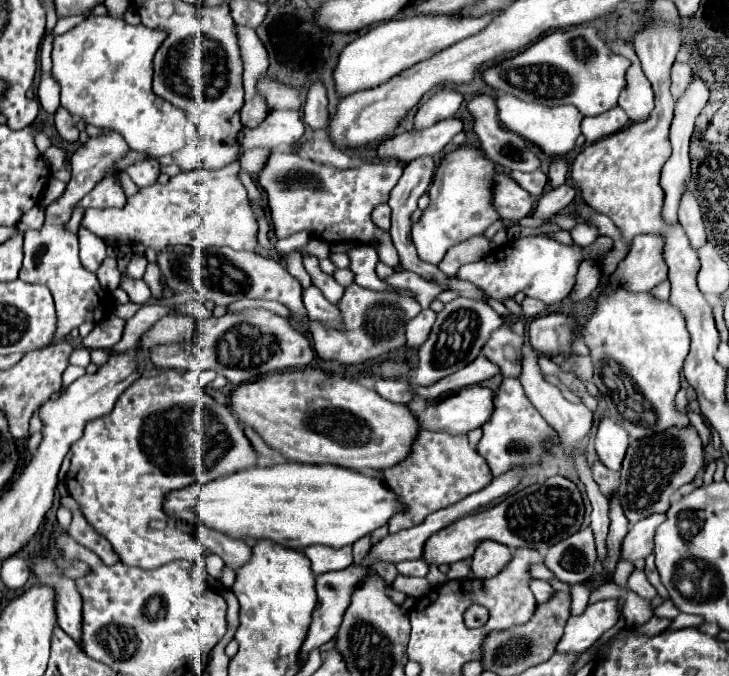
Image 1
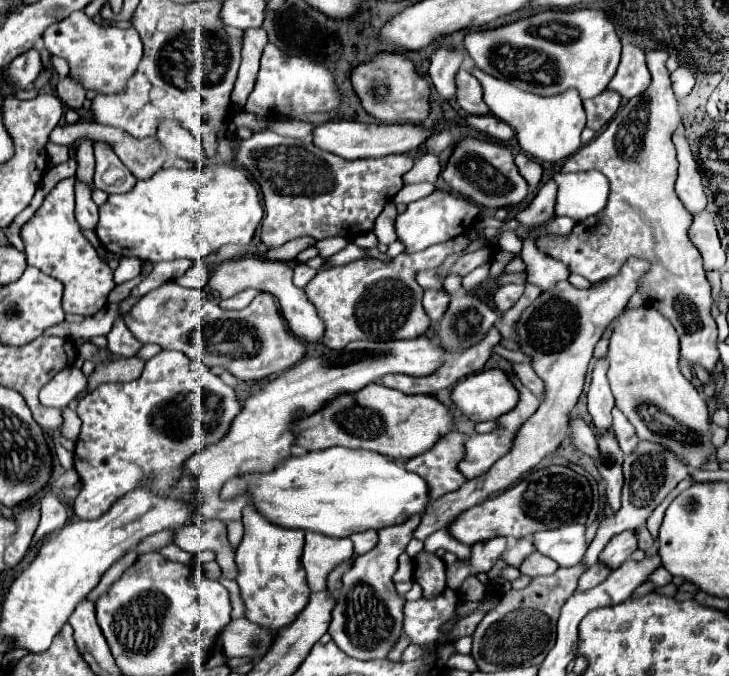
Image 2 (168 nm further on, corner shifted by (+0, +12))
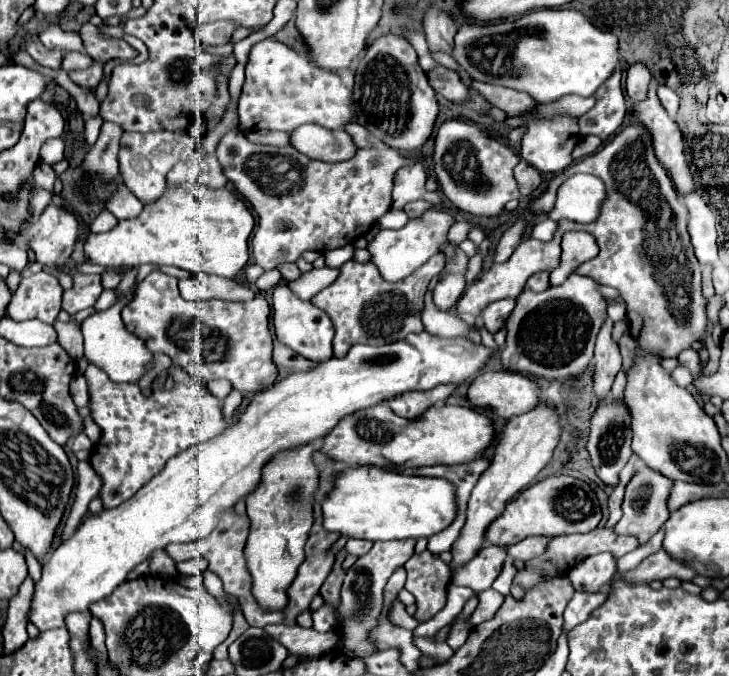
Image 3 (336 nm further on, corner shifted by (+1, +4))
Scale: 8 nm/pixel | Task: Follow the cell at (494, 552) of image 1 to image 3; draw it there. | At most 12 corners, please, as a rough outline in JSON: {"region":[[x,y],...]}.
{"region":[[483,546],[455,572],[451,584],[475,592],[491,588],[505,548]]}

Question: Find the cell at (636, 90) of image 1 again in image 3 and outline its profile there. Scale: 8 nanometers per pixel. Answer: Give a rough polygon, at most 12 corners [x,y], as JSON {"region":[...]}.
{"region":[[635,62],[627,68],[625,90],[633,104],[647,98],[651,72]]}

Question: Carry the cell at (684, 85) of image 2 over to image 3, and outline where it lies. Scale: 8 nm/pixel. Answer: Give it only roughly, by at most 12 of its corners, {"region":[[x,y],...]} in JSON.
{"region":[[659,86],[657,96],[671,118],[679,110],[679,96],[673,88]]}

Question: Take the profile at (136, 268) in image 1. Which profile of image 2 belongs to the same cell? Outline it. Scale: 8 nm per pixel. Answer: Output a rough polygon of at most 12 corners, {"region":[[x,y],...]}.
{"region":[[122,258],[114,282],[122,284],[140,274],[140,258]]}

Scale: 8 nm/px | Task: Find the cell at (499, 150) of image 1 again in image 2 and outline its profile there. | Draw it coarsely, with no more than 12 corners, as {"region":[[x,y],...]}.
{"region":[[466,70],[456,74],[456,100],[468,114],[490,112],[480,82]]}

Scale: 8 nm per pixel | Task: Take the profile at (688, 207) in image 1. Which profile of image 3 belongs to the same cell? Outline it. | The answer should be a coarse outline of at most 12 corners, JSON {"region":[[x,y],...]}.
{"region":[[658,84],[633,108],[679,194],[697,182],[683,134],[659,104]]}

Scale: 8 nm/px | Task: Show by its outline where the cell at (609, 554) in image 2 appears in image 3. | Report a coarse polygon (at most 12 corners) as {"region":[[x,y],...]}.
{"region":[[595,554],[569,570],[575,590],[599,592],[617,572],[617,558]]}

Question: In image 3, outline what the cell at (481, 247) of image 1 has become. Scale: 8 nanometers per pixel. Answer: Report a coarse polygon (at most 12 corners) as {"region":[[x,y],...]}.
{"region":[[443,252],[399,282],[345,262],[311,298],[335,326],[333,354],[423,332]]}

